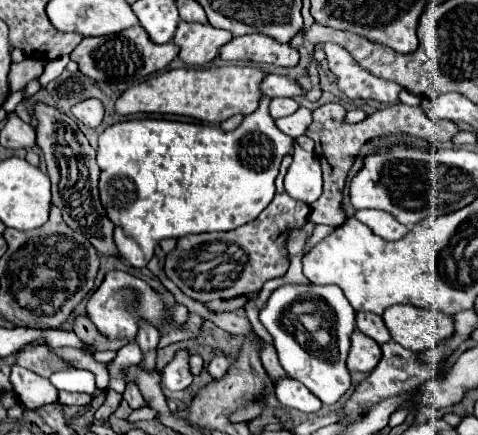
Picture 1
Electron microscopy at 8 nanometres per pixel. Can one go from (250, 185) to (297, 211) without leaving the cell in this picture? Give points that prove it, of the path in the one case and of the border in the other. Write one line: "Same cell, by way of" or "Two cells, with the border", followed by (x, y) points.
Two cells, with the border (242, 226), (248, 225), (256, 220), (256, 218), (259, 218), (259, 215), (272, 202), (276, 192), (275, 180), (278, 177), (279, 169), (284, 159)

